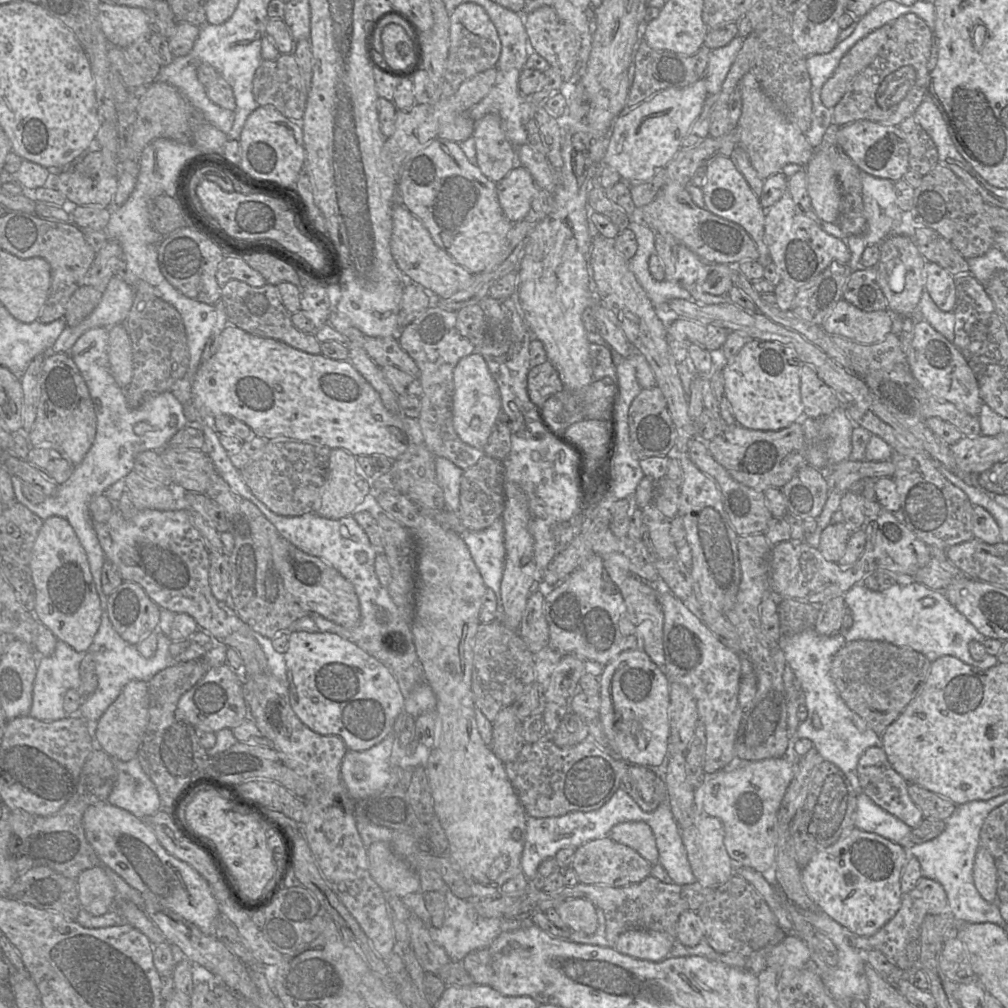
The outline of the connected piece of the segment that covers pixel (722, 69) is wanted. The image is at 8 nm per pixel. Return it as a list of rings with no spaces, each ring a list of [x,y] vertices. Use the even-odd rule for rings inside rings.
[[[736,36],[726,46],[709,51],[704,76],[708,94],[716,94],[720,91],[727,73],[742,47],[742,43],[743,39]]]

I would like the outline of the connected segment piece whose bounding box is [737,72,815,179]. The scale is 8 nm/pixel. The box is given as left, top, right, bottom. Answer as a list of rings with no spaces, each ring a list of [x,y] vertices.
[[[748,72],[740,80],[741,115],[738,121],[739,146],[748,154],[753,168],[762,179],[780,173],[783,167],[793,163],[805,167],[815,148],[808,142],[804,133],[789,121],[762,91],[755,76]]]

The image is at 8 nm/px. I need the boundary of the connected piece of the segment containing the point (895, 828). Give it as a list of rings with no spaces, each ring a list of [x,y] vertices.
[[[857,793],[857,807],[854,813],[856,828],[886,838],[905,849],[912,844],[912,829],[904,822],[877,806],[864,793]]]

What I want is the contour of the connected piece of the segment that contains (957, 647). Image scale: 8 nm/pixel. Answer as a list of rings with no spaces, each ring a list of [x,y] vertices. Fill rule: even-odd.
[[[917,581],[896,584],[884,591],[873,591],[863,583],[858,583],[843,598],[853,617],[851,627],[844,632],[846,643],[855,640],[885,641],[910,647],[930,662],[942,656],[953,656],[982,670],[998,664],[994,655],[988,654],[982,661],[971,657],[969,643],[982,643],[986,637],[953,607],[942,591],[932,590]]]

